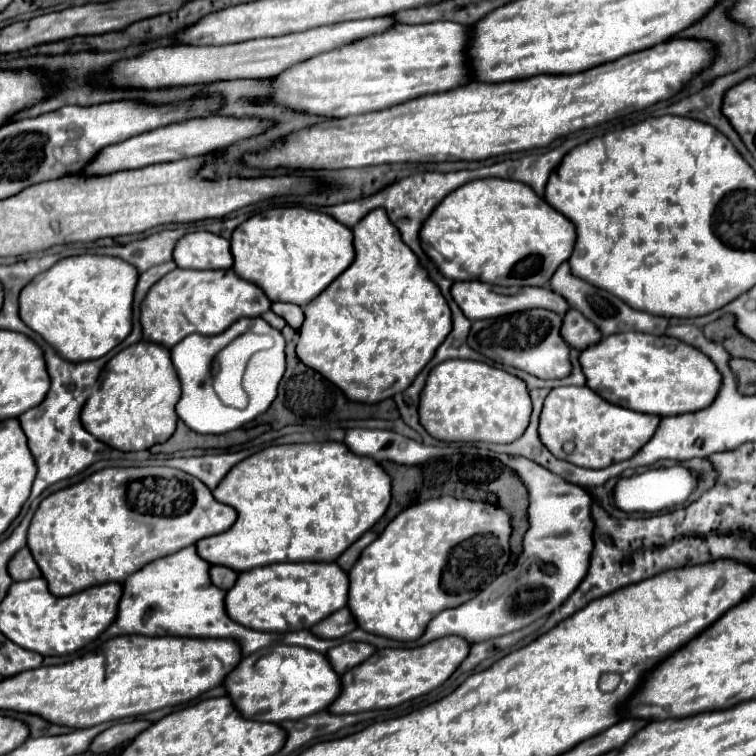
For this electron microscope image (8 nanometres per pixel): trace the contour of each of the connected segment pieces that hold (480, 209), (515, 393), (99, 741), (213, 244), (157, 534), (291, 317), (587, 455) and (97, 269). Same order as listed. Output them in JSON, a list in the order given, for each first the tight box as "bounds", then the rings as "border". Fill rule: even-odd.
[{"bounds":[420,179,576,287],"border":[[[478,179],[466,183],[426,219],[420,233],[424,253],[434,261],[438,271],[452,281],[486,281],[492,285],[536,285],[542,287],[554,275],[560,263],[568,261],[576,241],[576,229],[570,219],[550,207],[528,185],[510,179]]]},{"bounds":[420,359,532,443],"border":[[[450,359],[436,365],[420,393],[420,421],[424,429],[440,441],[510,443],[522,437],[530,413],[532,403],[526,383],[482,361]]]},{"bounds":[90,719,150,753],"border":[[[136,719],[136,721],[128,721],[128,723],[116,723],[116,725],[108,727],[106,731],[102,731],[90,743],[90,751],[92,753],[108,753],[108,751],[116,749],[118,745],[132,741],[146,727],[150,727],[150,721],[144,721],[144,719]]]},{"bounds":[174,231,230,269],"border":[[[210,231],[188,233],[174,249],[174,263],[180,269],[230,269],[230,243]]]},{"bounds":[28,467,238,597],"border":[[[108,467],[108,469],[92,473],[90,477],[86,477],[84,481],[80,481],[76,485],[70,485],[66,489],[60,489],[56,493],[48,495],[40,503],[40,507],[36,509],[36,513],[32,517],[30,529],[28,529],[28,549],[32,551],[32,557],[38,563],[44,579],[48,581],[50,593],[54,593],[56,597],[64,597],[64,595],[72,595],[74,591],[82,591],[82,589],[88,589],[88,587],[100,585],[100,583],[110,583],[110,581],[124,583],[126,577],[136,573],[146,563],[154,561],[154,559],[160,559],[160,557],[166,557],[170,553],[176,553],[176,551],[180,551],[180,549],[184,549],[188,545],[194,545],[196,541],[200,541],[204,537],[228,531],[234,525],[236,517],[238,517],[238,513],[230,505],[224,505],[224,503],[216,501],[212,497],[212,491],[206,489],[206,485],[202,485],[202,481],[198,481],[196,477],[190,477],[188,473],[182,473],[178,469],[170,469],[170,467],[126,467],[126,469],[122,469],[122,467]]]},{"bounds":[272,303,304,329],"border":[[[272,303],[272,311],[280,317],[286,319],[286,323],[294,329],[300,329],[304,323],[304,313],[300,305],[290,305],[290,303]]]},{"bounds":[540,387,658,467],"border":[[[558,387],[552,389],[544,399],[540,413],[540,441],[550,449],[550,453],[554,453],[554,457],[570,461],[578,467],[612,465],[612,461],[618,463],[636,455],[650,441],[658,423],[658,415],[634,413],[630,409],[612,405],[588,387]],[[566,441],[576,445],[572,455],[562,451]]]},{"bounds":[20,255,138,361],"border":[[[78,255],[38,273],[20,293],[20,317],[66,361],[104,357],[132,331],[132,297],[138,281],[134,265],[118,257]]]}]

